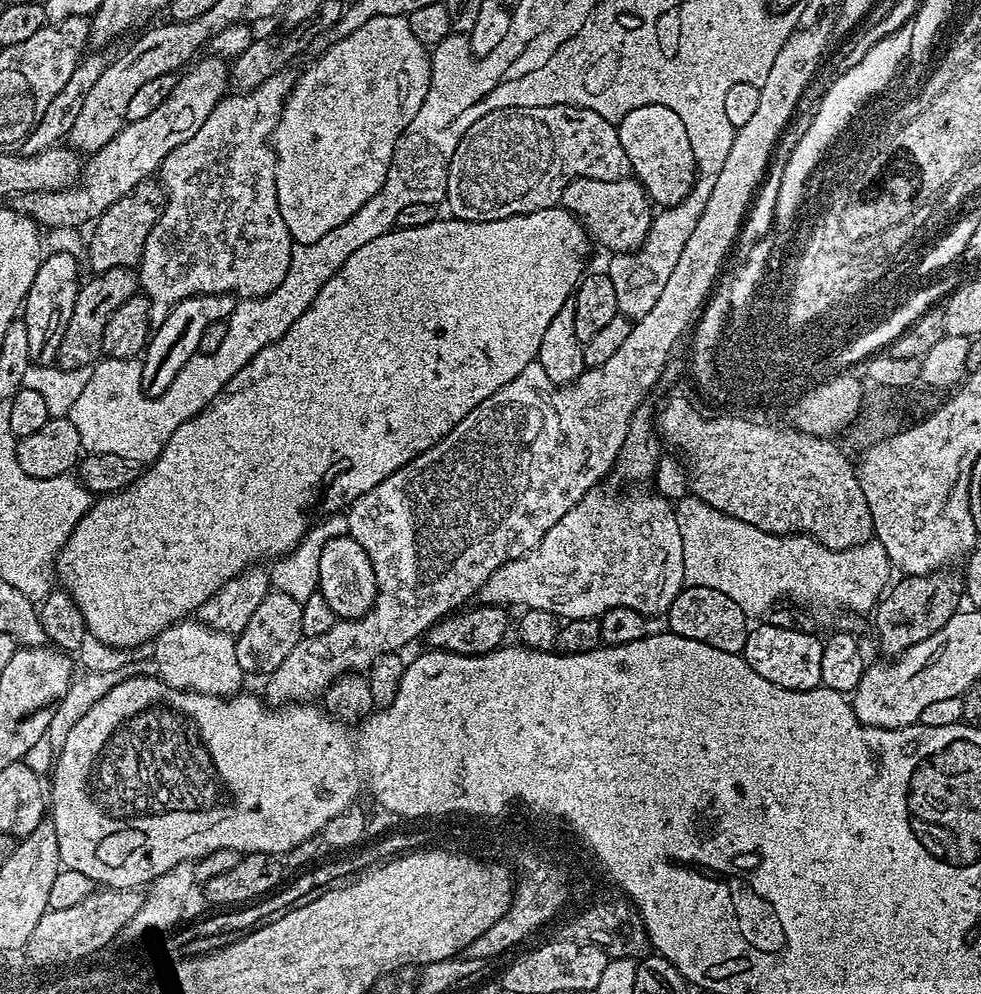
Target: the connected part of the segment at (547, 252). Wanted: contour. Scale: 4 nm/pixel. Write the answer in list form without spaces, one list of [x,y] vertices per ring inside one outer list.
[[[559,206],[547,208],[546,210],[534,210],[525,216],[511,216],[510,218],[487,220],[486,222],[457,220],[455,218],[447,219],[437,218],[430,221],[426,226],[418,226],[417,228],[396,228],[378,238],[374,238],[374,242],[360,247],[359,250],[354,250],[354,254],[350,254],[350,258],[346,258],[344,265],[328,279],[326,286],[322,286],[322,290],[318,290],[318,298],[314,298],[314,302],[310,302],[310,306],[296,319],[294,326],[290,326],[290,330],[286,330],[286,334],[282,334],[282,338],[278,338],[270,346],[258,350],[258,354],[254,354],[254,358],[250,358],[250,362],[246,362],[246,366],[242,366],[242,370],[238,370],[238,374],[234,374],[234,378],[230,378],[230,382],[226,382],[224,389],[200,411],[199,416],[182,422],[182,426],[178,426],[178,430],[174,430],[174,434],[170,434],[170,438],[166,442],[166,446],[158,454],[158,458],[141,471],[140,476],[133,484],[121,489],[120,492],[101,495],[93,503],[92,509],[81,518],[78,526],[74,526],[70,538],[64,543],[62,550],[56,556],[54,565],[54,572],[59,583],[60,580],[64,583],[61,584],[63,591],[72,596],[78,610],[81,611],[82,618],[85,619],[87,635],[100,639],[110,647],[129,650],[139,649],[140,645],[159,636],[171,624],[175,624],[177,620],[191,617],[228,579],[234,578],[239,572],[246,571],[248,568],[264,562],[260,560],[272,562],[281,556],[285,556],[312,529],[318,518],[343,513],[349,507],[351,501],[356,500],[370,490],[374,490],[374,486],[378,486],[378,482],[390,478],[390,474],[394,474],[402,466],[406,466],[411,460],[418,458],[421,453],[430,450],[437,440],[440,440],[442,436],[445,436],[454,428],[456,421],[464,417],[466,412],[476,408],[482,402],[486,402],[486,398],[490,398],[490,394],[502,390],[502,386],[506,386],[511,380],[518,378],[518,374],[522,374],[522,370],[526,370],[526,366],[534,363],[536,354],[542,346],[542,334],[546,332],[546,326],[550,326],[550,318],[554,314],[558,314],[560,307],[575,293],[578,278],[585,275],[586,267],[584,268],[584,263],[587,262],[588,256],[584,251],[587,250],[588,244],[590,245],[590,237],[585,232],[583,224],[571,212],[567,212],[567,210]]]

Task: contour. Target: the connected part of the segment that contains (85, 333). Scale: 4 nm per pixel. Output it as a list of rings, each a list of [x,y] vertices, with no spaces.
[[[127,268],[97,272],[91,278],[93,280],[85,279],[81,283],[78,298],[74,302],[74,314],[70,314],[70,322],[66,322],[66,330],[58,346],[56,364],[66,370],[93,365],[101,359],[102,334],[106,330],[106,322],[110,322],[110,314],[114,314],[122,302],[138,292],[137,273]]]

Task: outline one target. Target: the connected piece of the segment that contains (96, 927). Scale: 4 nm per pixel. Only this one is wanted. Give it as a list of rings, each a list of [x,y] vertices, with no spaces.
[[[104,888],[90,894],[86,902],[78,902],[66,910],[48,910],[42,914],[27,942],[26,952],[36,964],[68,966],[73,962],[84,962],[95,952],[100,952],[119,932],[123,933],[138,914],[144,901],[139,891],[130,888]]]

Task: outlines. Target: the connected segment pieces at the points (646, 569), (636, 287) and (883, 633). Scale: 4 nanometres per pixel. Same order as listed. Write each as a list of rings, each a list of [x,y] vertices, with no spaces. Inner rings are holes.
[[[601,482],[591,488],[579,502],[542,538],[534,550],[522,558],[506,562],[490,574],[479,590],[478,600],[484,606],[521,604],[521,609],[544,610],[561,621],[597,619],[615,608],[638,610],[646,618],[663,617],[685,587],[682,562],[682,532],[678,530],[673,501],[655,491],[619,488]]]
[[[676,204],[673,208],[664,208],[661,213],[661,216],[660,213],[653,215],[652,229],[639,248],[631,254],[613,255],[612,261],[606,265],[610,282],[614,282],[614,292],[618,294],[618,313],[632,322],[650,314],[662,290],[666,290],[666,282],[690,238],[683,206]]]
[[[933,574],[930,576],[905,575],[883,593],[874,609],[876,628],[880,631],[880,648],[895,658],[910,646],[930,638],[958,611],[962,604],[962,580],[959,575]]]

